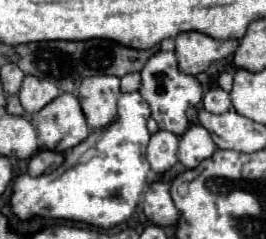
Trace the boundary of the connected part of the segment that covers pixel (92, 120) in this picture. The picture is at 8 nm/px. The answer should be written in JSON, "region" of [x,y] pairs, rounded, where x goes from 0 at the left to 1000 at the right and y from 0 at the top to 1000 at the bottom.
{"region":[[[338,318],[316,326],[293,368],[301,444],[316,460],[323,510],[346,536],[406,527],[436,485],[436,418],[451,402],[444,318]]]}

